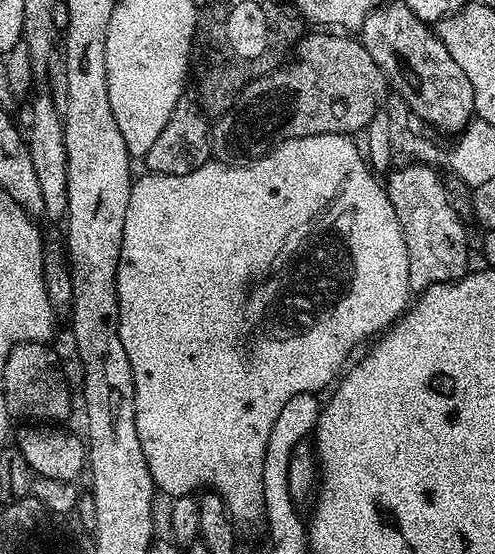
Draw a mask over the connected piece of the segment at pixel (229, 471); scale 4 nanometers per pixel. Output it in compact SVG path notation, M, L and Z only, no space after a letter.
M316 134L316 135L315 135L315 136L305 136L305 137L304 137L304 138L296 138L296 139L295 139L295 140L285 140L285 141L284 141L284 142L283 142L283 144L280 144L280 145L277 145L277 146L275 146L275 147L273 147L273 148L271 148L271 149L270 149L270 151L269 151L269 152L267 152L267 153L266 153L266 155L265 155L265 156L262 156L262 157L261 157L261 158L260 158L260 159L259 159L259 160L256 160L256 161L253 161L253 163L251 163L251 164L250 164L250 165L249 165L249 166L247 166L247 165L246 165L246 164L236 164L236 165L232 165L232 164L220 164L220 163L217 163L217 162L208 162L208 163L206 163L206 164L205 164L205 165L204 165L204 166L200 166L200 167L199 167L199 168L197 168L197 169L196 169L196 170L192 170L192 174L142 174L142 177L140 177L140 178L139 178L139 180L138 180L138 177L137 177L137 179L135 179L135 180L134 180L134 181L133 181L133 183L131 183L131 186L130 186L130 197L129 197L129 198L128 198L128 214L127 214L127 215L126 215L126 217L125 217L125 218L124 218L124 238L123 238L123 239L122 239L122 257L121 257L121 258L120 258L120 262L119 262L119 263L118 263L118 333L119 333L119 334L120 334L120 342L124 342L124 354L128 354L128 362L132 362L132 378L133 378L133 379L134 379L134 401L135 401L135 402L136 402L136 434L140 434L140 446L141 446L141 447L142 447L142 449L143 449L143 450L144 450L144 458L145 458L145 459L146 459L146 461L147 461L147 462L148 462L148 470L149 470L149 471L150 471L150 473L151 473L151 474L152 474L152 478L153 478L153 479L154 479L154 487L155 487L155 489L157 489L157 491L158 491L158 492L159 492L159 493L161 493L161 495L162 495L162 492L163 492L163 494L164 494L164 495L166 495L166 496L167 496L167 498L173 498L173 497L175 497L175 496L189 496L189 495L191 495L191 494L194 494L194 493L197 493L197 492L198 492L198 491L199 491L199 490L198 490L198 489L197 489L197 488L202 488L202 489L201 489L201 490L213 490L213 491L215 491L215 492L217 492L217 493L218 493L218 495L219 495L219 496L221 496L221 497L222 497L222 500L223 500L223 501L224 501L224 502L225 502L225 503L226 503L226 509L227 509L227 510L229 510L229 512L230 512L230 515L231 515L231 517L233 517L233 519L234 519L234 520L235 520L235 521L238 521L238 522L241 522L241 520L243 520L243 522L244 522L244 523L246 523L246 524L254 524L254 523L256 523L256 522L257 522L257 520L258 520L258 523L259 523L259 521L261 521L261 520L262 520L262 519L263 519L263 516L264 516L264 450L268 450L268 437L269 437L269 436L270 436L270 435L271 435L271 434L272 434L272 425L274 425L274 424L275 424L275 423L276 423L276 418L277 418L277 416L279 416L279 414L280 414L280 409L282 409L282 408L283 408L283 407L284 407L284 405L286 405L286 404L287 404L287 402L288 402L288 401L290 401L290 400L291 400L291 399L292 399L292 398L296 398L296 394L304 394L304 393L305 393L305 392L312 392L312 393L315 393L315 394L318 394L318 393L321 393L321 391L320 391L320 390L321 390L321 388L326 388L326 387L327 387L327 388L326 388L326 389L329 389L329 388L330 388L330 387L331 387L331 385L333 385L333 384L334 384L334 383L335 383L335 381L337 381L337 380L338 380L338 379L339 379L339 376L340 376L340 373L341 373L341 372L342 372L342 371L343 371L343 369L345 369L345 368L346 368L346 367L347 367L347 364L346 364L346 359L348 359L348 358L349 358L349 356L350 356L350 351L352 351L352 350L353 350L353 348L354 348L354 347L356 347L356 346L357 346L357 344L362 344L362 343L364 343L364 342L365 342L365 340L366 340L366 339L368 339L368 340L367 340L367 341L369 341L369 340L370 340L370 339L371 339L371 338L374 338L374 337L377 337L377 336L378 336L378 335L379 335L379 334L381 334L381 333L383 333L383 332L385 332L385 331L386 331L386 329L387 329L387 328L389 328L389 327L390 327L390 325L391 325L391 324L393 324L393 323L394 323L394 321L395 321L395 320L397 320L397 319L398 319L398 317L399 317L399 316L401 316L401 315L402 315L402 313L403 313L403 312L405 312L405 311L406 311L406 309L407 309L407 307L408 307L408 305L409 305L409 304L410 304L410 303L411 303L411 300L412 300L412 289L411 289L411 286L410 286L410 283L409 283L409 282L408 282L408 262L409 262L409 261L410 261L410 259L409 259L409 258L408 258L408 246L404 246L404 234L403 234L403 233L402 233L402 231L401 231L401 230L400 230L400 222L399 222L399 221L398 221L398 219L397 219L397 218L396 218L396 210L392 210L392 202L391 202L391 201L390 201L390 199L389 199L389 198L388 198L388 194L387 194L387 193L386 193L386 189L385 189L385 187L384 187L384 184L383 184L383 181L382 181L382 180L381 180L381 179L379 179L379 180L377 180L377 178L376 178L376 177L374 177L374 176L373 176L373 174L372 174L372 173L370 173L370 170L372 170L372 168L371 168L371 165L370 165L370 164L369 164L369 163L368 163L368 160L367 160L367 157L366 157L366 156L365 156L365 155L364 155L364 152L363 152L363 149L362 149L362 148L361 148L361 147L360 147L360 149L358 149L358 148L357 148L357 146L356 146L356 145L354 145L354 144L353 144L353 142L352 142L352 141L353 141L353 139L351 139L351 137L350 137L350 136L341 136L341 135L340 135L340 134Z

